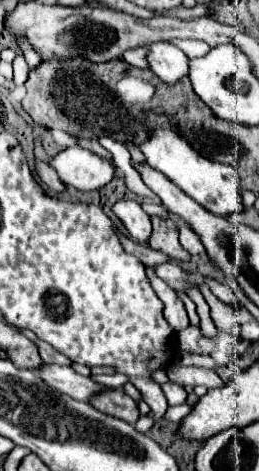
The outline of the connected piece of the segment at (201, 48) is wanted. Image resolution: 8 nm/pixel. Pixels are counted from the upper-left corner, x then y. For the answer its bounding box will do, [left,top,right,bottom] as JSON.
[169,39,211,59]

